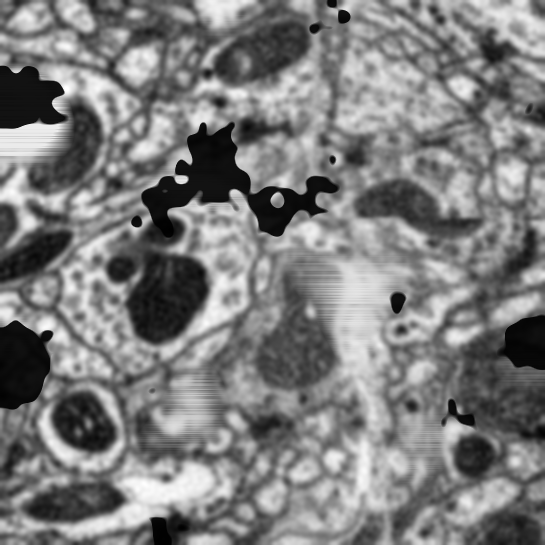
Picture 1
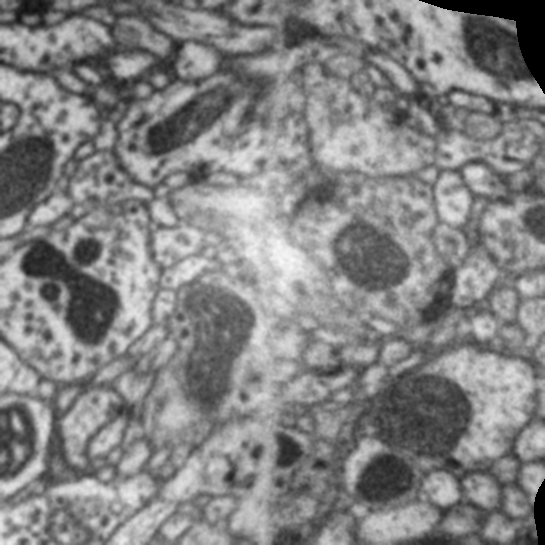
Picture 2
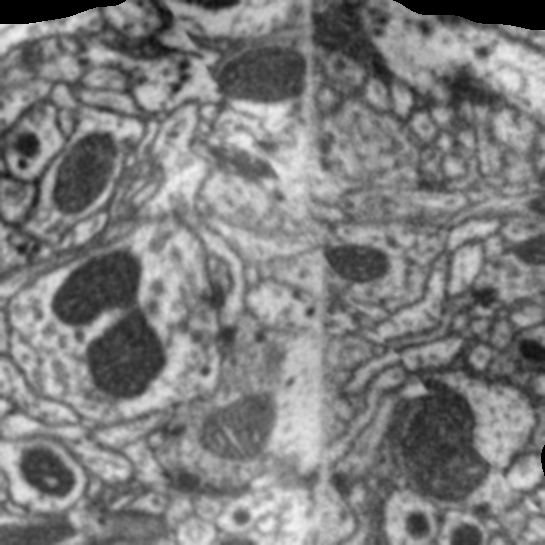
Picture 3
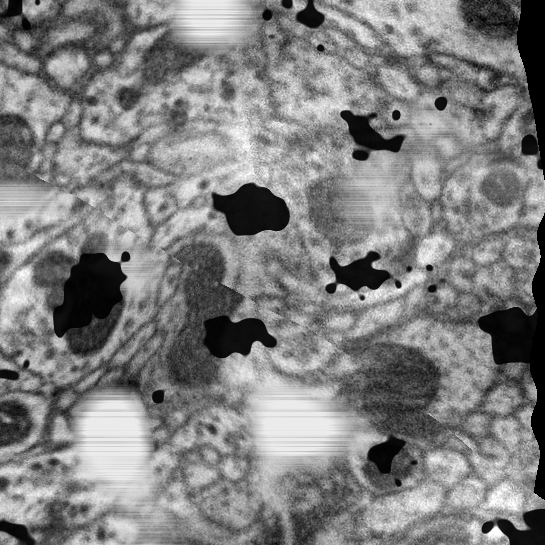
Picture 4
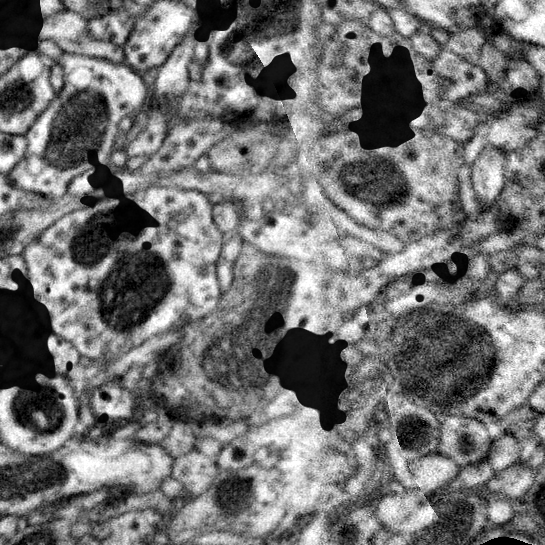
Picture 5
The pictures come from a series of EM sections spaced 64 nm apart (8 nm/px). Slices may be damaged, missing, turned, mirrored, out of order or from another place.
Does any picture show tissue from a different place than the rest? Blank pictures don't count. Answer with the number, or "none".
none

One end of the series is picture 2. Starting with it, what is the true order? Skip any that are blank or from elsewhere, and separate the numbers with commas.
2, 4, 1, 5, 3

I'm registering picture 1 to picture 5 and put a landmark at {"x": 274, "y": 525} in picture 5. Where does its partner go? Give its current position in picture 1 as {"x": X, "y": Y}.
{"x": 348, "y": 532}

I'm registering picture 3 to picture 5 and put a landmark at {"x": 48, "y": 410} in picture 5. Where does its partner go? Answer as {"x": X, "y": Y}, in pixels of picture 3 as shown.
{"x": 55, "y": 468}

